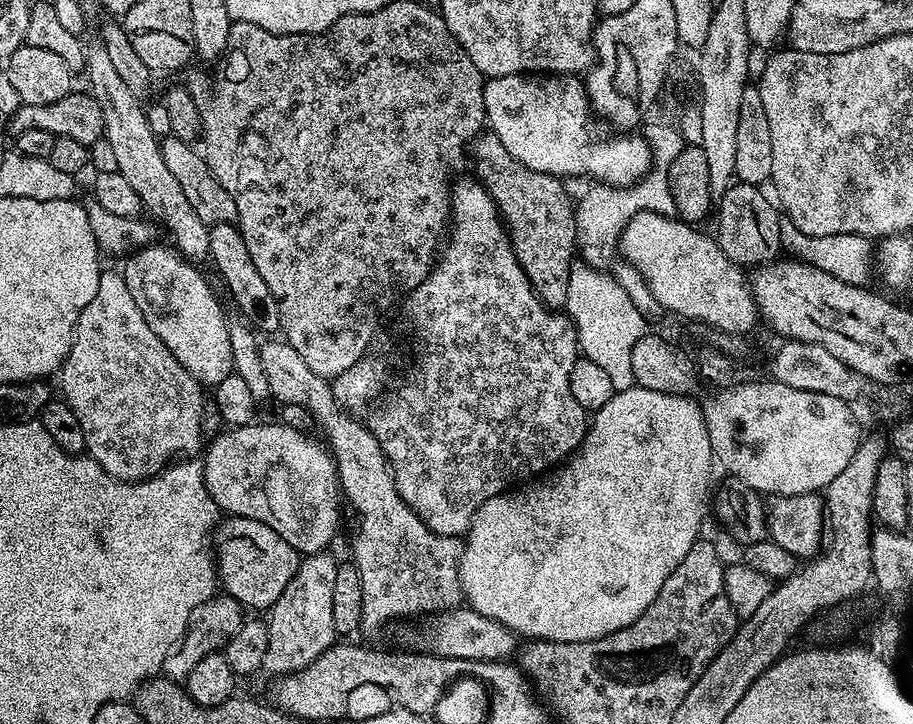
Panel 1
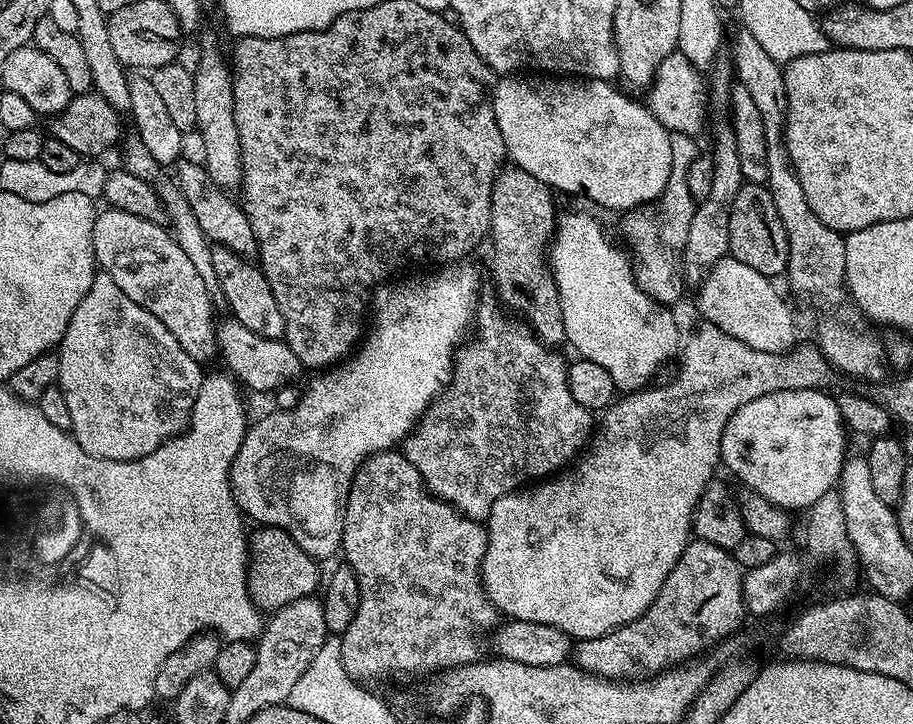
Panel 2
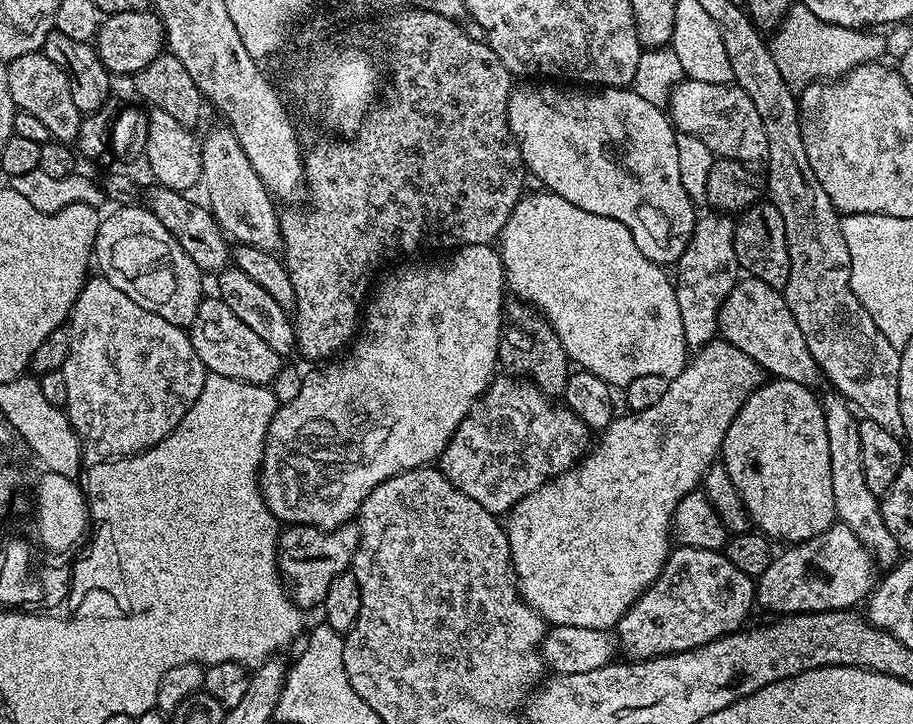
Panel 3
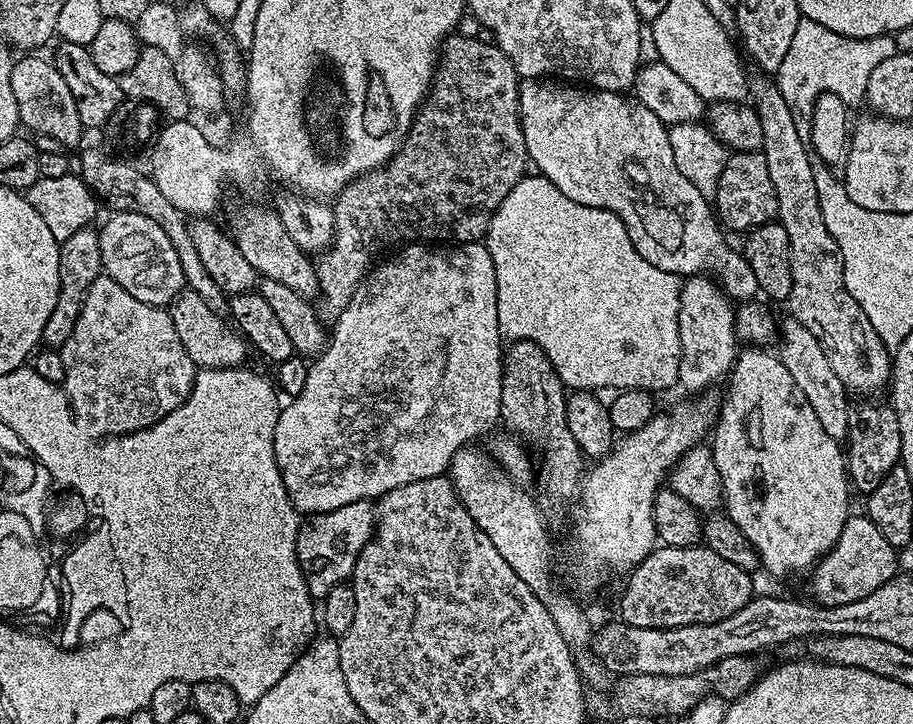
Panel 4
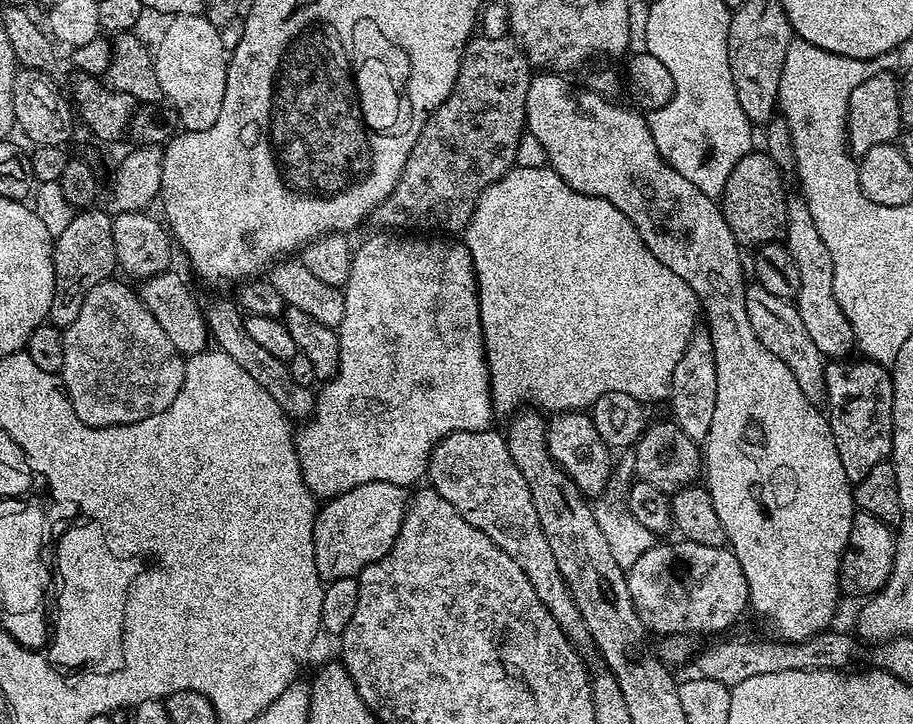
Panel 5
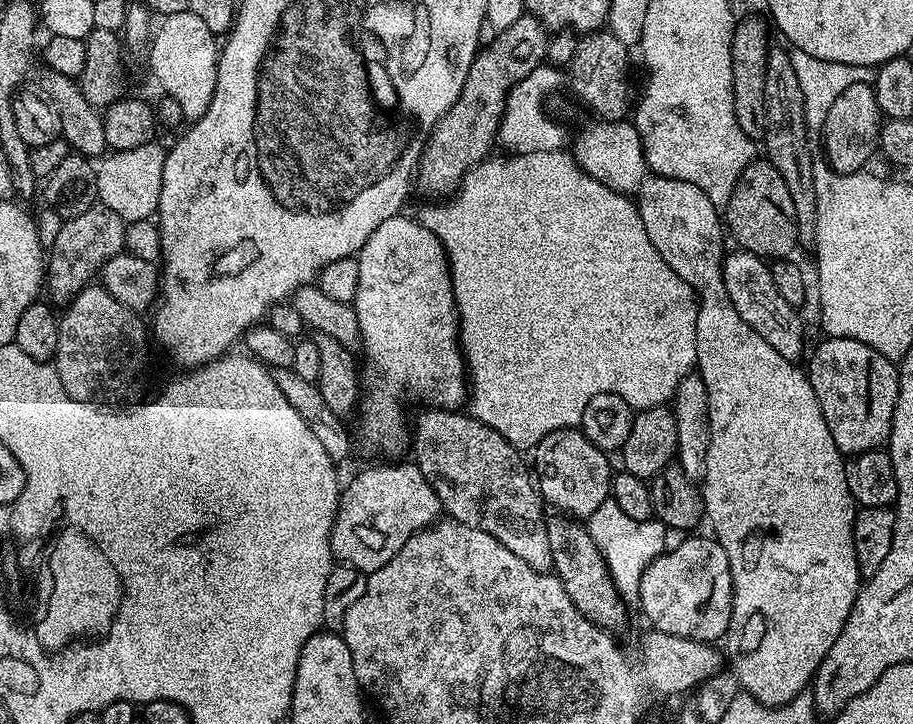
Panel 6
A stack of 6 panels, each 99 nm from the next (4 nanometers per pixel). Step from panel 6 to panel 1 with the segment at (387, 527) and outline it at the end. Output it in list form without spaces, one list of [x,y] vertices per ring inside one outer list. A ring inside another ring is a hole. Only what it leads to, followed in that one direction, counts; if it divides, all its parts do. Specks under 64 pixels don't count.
[[[228,516],[221,519],[214,533],[214,563],[219,587],[245,609],[271,609],[272,604],[282,598],[286,586],[290,586],[290,578],[296,576],[301,559],[301,553],[296,552],[282,534],[262,522],[254,522],[254,518]]]

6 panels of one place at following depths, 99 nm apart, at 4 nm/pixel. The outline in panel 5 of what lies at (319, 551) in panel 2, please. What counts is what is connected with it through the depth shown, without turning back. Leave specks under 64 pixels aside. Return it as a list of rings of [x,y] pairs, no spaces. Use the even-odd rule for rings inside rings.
[[[377,231],[377,236],[364,240],[352,253],[350,278],[342,285],[346,314],[338,329],[340,338],[340,365],[331,380],[323,381],[321,392],[315,393],[316,411],[295,433],[296,453],[306,486],[317,498],[341,496],[366,482],[390,482],[409,486],[415,480],[423,481],[428,470],[428,459],[442,437],[452,432],[487,432],[493,427],[492,387],[488,381],[488,363],[484,357],[484,335],[480,321],[480,303],[476,297],[476,271],[470,250],[456,238],[420,238],[399,240],[399,235]]]

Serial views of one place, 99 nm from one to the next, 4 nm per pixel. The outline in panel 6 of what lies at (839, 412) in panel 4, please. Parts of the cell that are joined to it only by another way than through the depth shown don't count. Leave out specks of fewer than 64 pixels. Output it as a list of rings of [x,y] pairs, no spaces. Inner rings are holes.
[[[729,251],[722,260],[724,285],[726,292],[730,294],[734,310],[738,310],[742,322],[746,322],[750,330],[762,334],[762,338],[766,338],[766,342],[770,342],[770,346],[774,346],[774,350],[782,354],[782,358],[793,362],[799,361],[799,356],[805,355],[804,324],[796,313],[799,311],[778,294],[778,286],[774,286],[771,267],[761,257],[753,252],[735,251]]]

